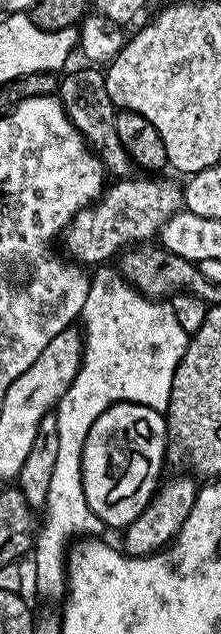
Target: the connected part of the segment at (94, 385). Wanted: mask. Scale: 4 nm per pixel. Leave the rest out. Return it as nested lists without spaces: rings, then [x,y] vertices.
[[[98,266],[88,285],[89,293],[79,316],[85,338],[82,361],[72,385],[57,404],[57,463],[33,546],[35,589],[45,600],[56,603],[64,600],[67,591],[69,546],[80,535],[90,534],[87,532],[97,525],[95,514],[85,499],[81,468],[83,444],[89,435],[89,427],[97,423],[105,410],[123,401],[167,410],[173,375],[177,363],[181,363],[185,355],[189,340],[181,323],[177,322],[170,302],[145,297],[123,280],[116,266]]]

